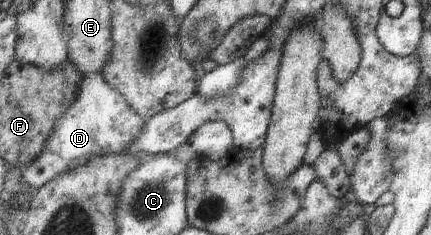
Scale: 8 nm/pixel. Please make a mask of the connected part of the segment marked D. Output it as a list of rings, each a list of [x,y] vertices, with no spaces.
[[[100,73],[83,77],[76,99],[66,115],[56,123],[56,128],[38,159],[30,167],[16,167],[20,171],[20,179],[28,183],[33,192],[42,189],[56,177],[86,165],[94,157],[126,154],[126,149],[132,147],[132,143],[146,129],[146,120],[132,110],[127,98],[110,86]]]

